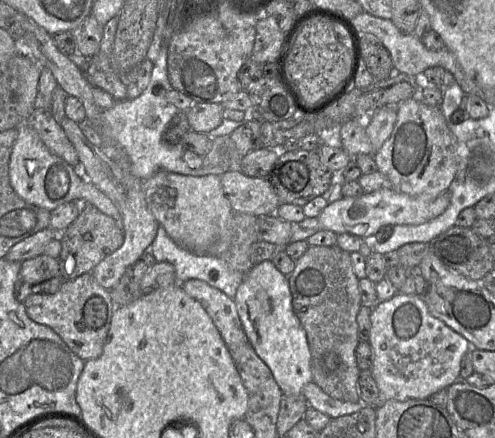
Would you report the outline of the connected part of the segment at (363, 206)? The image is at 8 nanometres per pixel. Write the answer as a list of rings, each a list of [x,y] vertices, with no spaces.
[[[380,189],[359,197],[342,197],[329,203],[318,216],[320,229],[336,234],[350,233],[364,240],[373,239],[386,225],[419,225],[443,213],[450,203],[449,189],[434,199],[420,199],[395,189]]]

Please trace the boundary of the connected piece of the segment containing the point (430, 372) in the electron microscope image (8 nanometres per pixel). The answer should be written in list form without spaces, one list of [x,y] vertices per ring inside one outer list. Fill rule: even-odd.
[[[401,292],[373,307],[369,343],[373,349],[372,373],[381,397],[383,400],[397,401],[430,399],[437,391],[446,389],[461,379],[461,360],[472,348],[466,338],[430,313],[422,296]]]

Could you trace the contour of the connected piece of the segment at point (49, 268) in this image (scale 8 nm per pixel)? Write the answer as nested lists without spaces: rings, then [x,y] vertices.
[[[43,253],[21,263],[15,282],[15,297],[24,303],[31,294],[53,294],[63,281],[58,259]]]

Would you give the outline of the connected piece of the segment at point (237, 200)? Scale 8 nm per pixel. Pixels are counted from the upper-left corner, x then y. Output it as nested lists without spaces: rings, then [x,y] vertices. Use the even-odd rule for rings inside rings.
[[[226,171],[220,175],[220,181],[234,211],[258,217],[274,213],[279,206],[279,198],[268,179]]]

